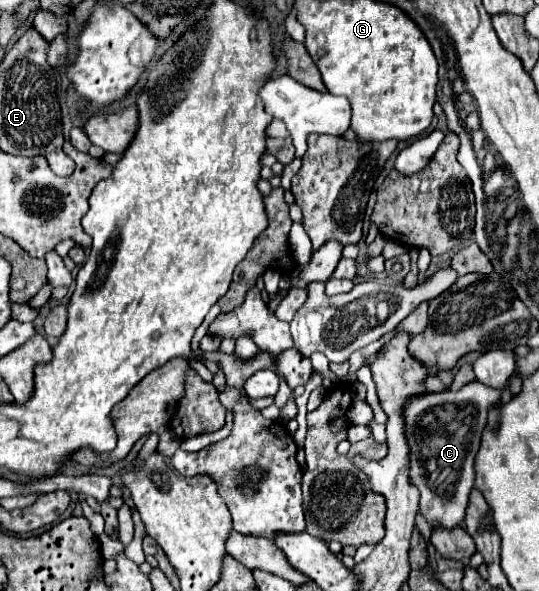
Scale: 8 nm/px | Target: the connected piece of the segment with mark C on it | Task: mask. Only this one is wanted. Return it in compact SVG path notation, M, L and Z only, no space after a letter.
M471 382L459 392L423 394L405 406L407 440L411 448L411 482L421 490L421 514L433 524L455 528L463 524L469 492L475 482L475 454L487 428L487 412L501 404L501 390Z

